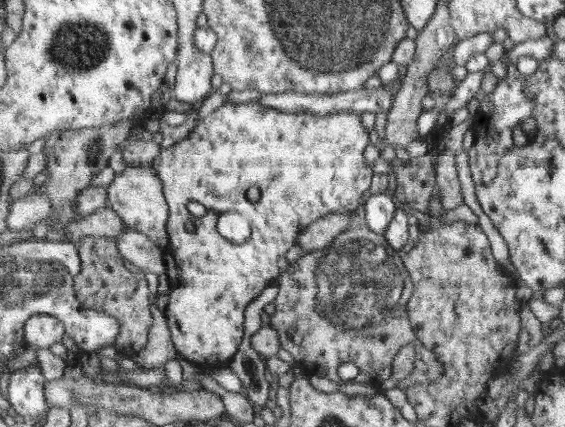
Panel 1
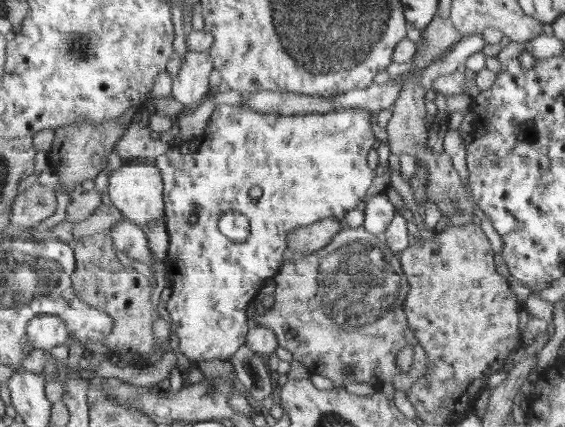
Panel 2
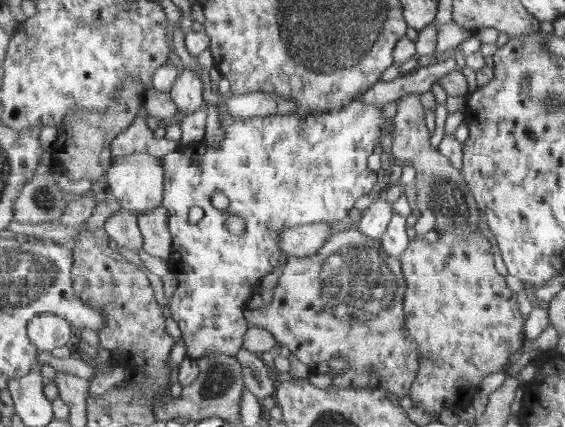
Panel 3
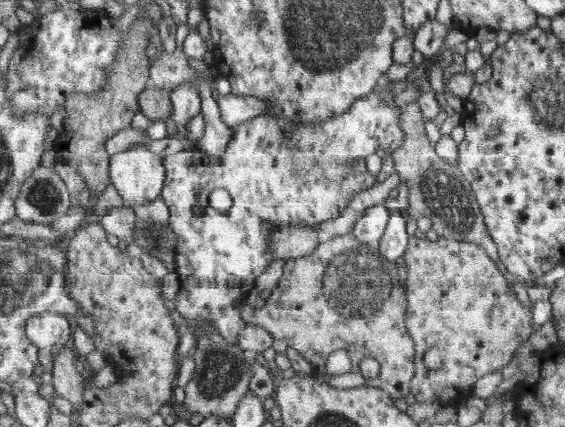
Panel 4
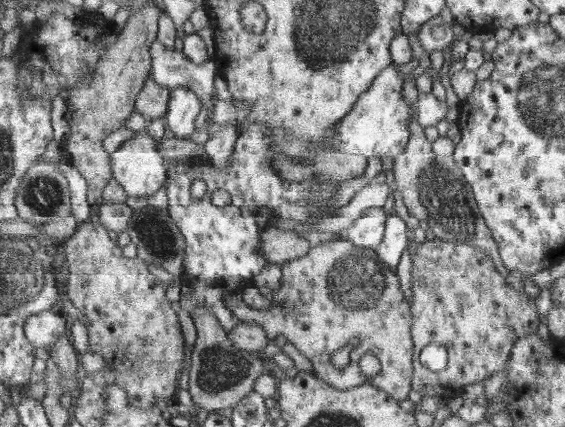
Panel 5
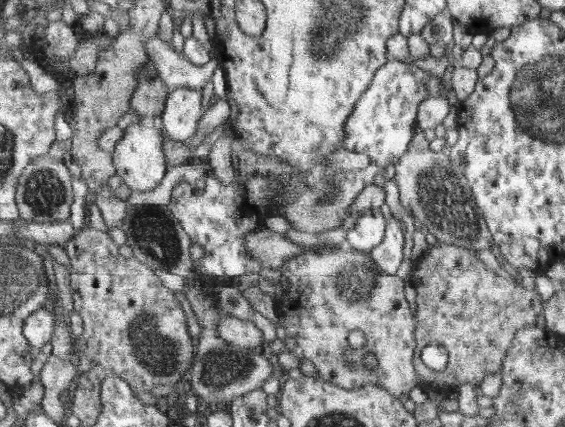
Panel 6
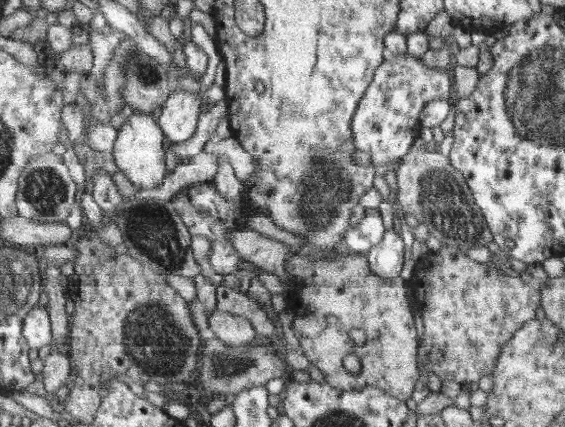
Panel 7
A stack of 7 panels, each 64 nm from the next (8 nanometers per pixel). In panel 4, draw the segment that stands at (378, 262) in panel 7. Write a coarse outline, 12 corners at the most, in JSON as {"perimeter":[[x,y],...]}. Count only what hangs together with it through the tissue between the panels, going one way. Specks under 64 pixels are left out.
{"perimeter":[[391,213],[379,243],[391,262],[404,258],[410,243],[407,217]]}

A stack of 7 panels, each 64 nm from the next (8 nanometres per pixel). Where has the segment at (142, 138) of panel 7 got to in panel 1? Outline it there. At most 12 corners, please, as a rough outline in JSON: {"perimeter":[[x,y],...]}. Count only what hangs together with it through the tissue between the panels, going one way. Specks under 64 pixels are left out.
{"perimeter":[[129,167],[107,188],[126,227],[166,250],[170,208],[151,167]]}

